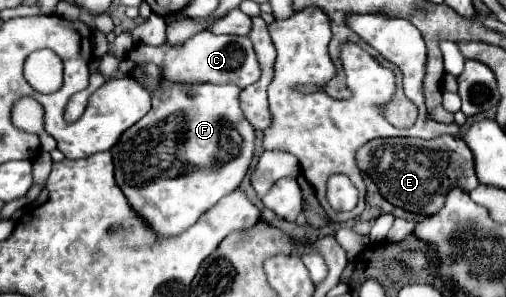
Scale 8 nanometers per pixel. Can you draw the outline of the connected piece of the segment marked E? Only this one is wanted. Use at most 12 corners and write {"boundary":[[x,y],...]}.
{"boundary":[[457,136],[377,138],[357,166],[391,204],[437,214],[479,184]]}

